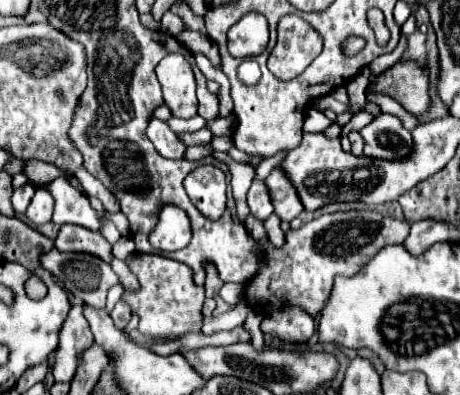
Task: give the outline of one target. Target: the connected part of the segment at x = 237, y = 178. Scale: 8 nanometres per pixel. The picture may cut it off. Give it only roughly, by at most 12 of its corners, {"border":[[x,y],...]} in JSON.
{"border":[[227,153],[212,156],[231,169],[237,217],[244,224],[250,213],[247,192],[254,167],[235,162]]}

